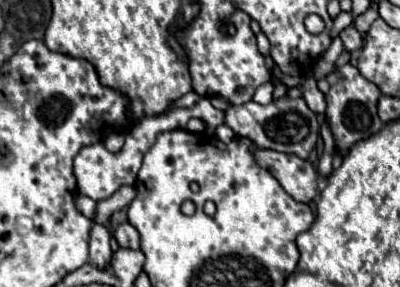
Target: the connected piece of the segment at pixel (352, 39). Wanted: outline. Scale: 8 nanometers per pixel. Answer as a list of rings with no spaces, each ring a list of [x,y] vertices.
[[[346,27],[346,29],[340,33],[340,37],[342,37],[342,41],[344,41],[346,51],[350,51],[350,53],[354,53],[354,51],[362,45],[362,35],[358,33],[356,27]]]

